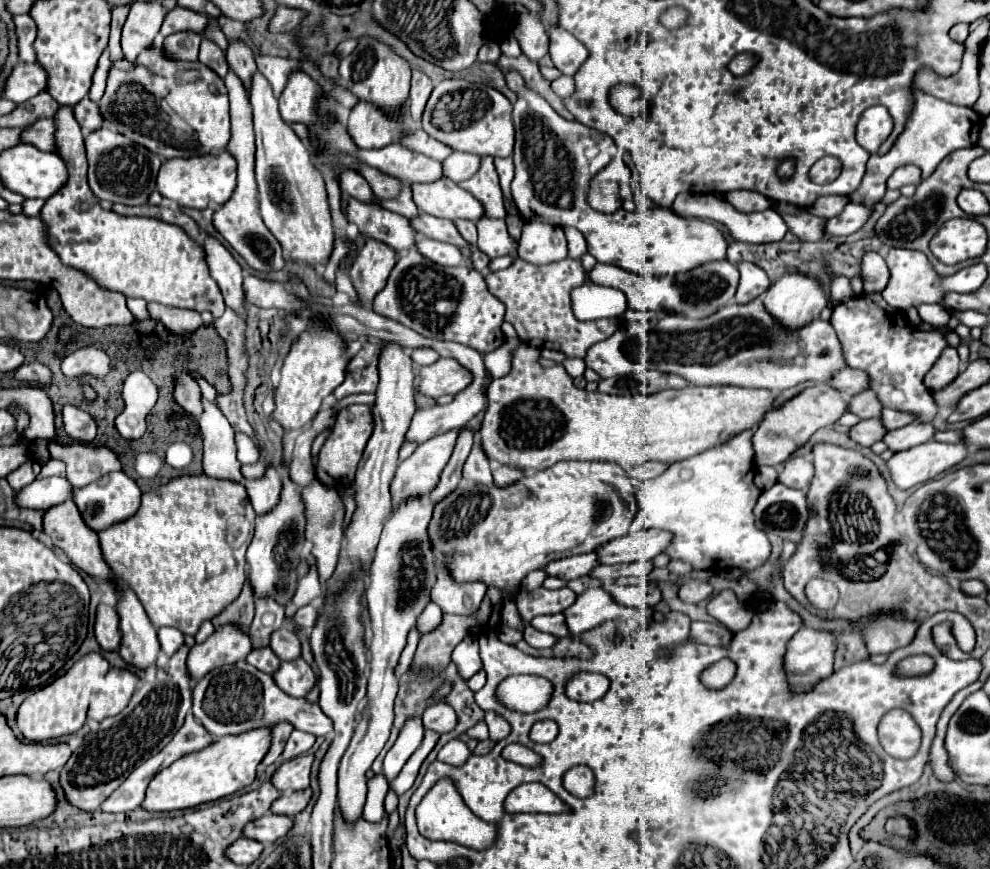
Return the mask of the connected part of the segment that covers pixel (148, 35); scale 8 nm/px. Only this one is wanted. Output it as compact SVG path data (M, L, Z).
M135 2L129 10L127 22L123 26L123 58L133 62L141 50L151 48L155 36L161 30L161 20L165 18L161 2Z

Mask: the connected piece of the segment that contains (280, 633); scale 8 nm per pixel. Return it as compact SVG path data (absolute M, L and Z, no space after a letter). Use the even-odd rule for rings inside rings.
M281 626L279 630L275 630L271 634L271 640L269 640L269 648L281 658L281 660L295 660L301 656L301 644L299 644L299 638L287 630L285 626Z

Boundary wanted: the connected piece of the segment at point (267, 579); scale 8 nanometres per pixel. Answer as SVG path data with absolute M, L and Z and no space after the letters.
M285 474L279 504L269 514L257 516L255 536L253 536L249 550L247 550L249 580L251 580L251 586L255 590L255 596L273 596L279 604L287 604L293 598L295 588L297 588L295 568L301 562L301 548L305 542L303 532L305 532L303 502L301 502L297 486Z

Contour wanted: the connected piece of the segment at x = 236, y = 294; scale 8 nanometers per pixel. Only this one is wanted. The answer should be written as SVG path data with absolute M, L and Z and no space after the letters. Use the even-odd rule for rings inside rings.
M205 234L203 240L203 250L207 258L209 272L213 280L219 284L225 304L231 306L241 318L245 318L245 308L243 308L243 272L241 266L235 262L231 252L213 236Z

